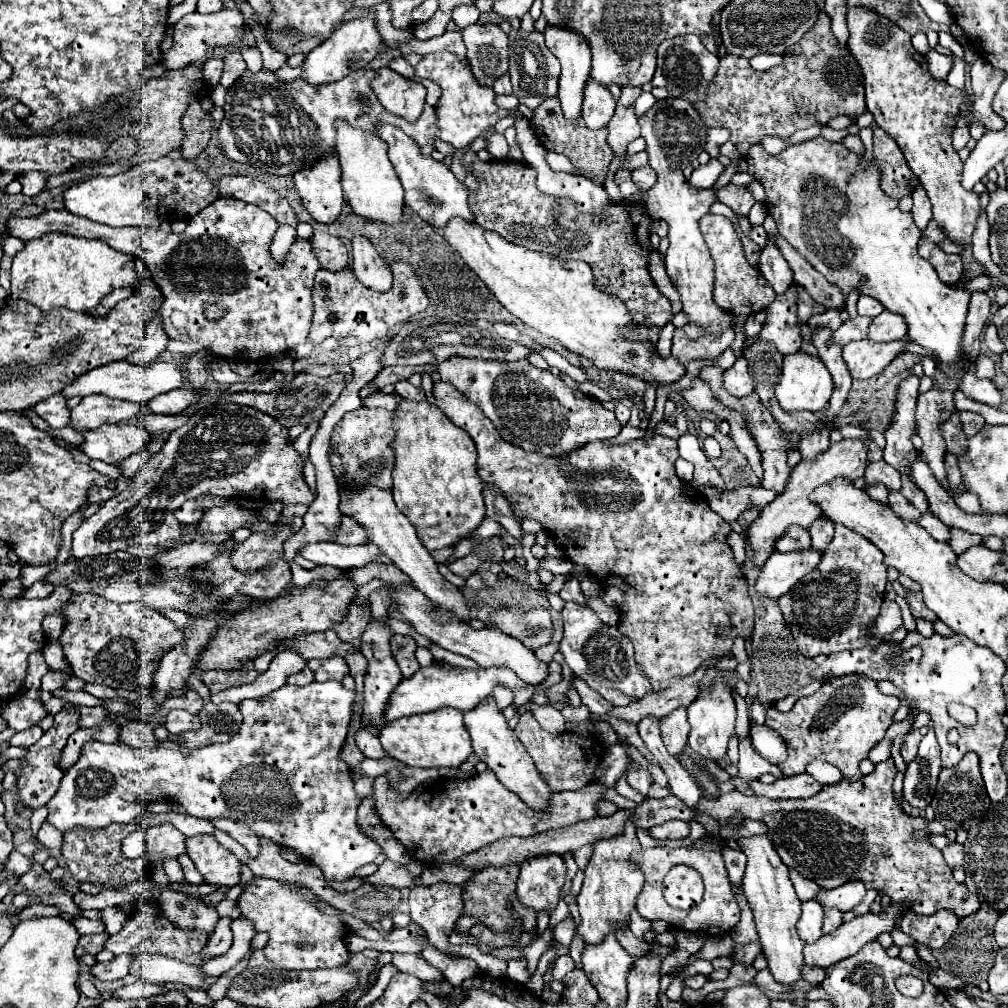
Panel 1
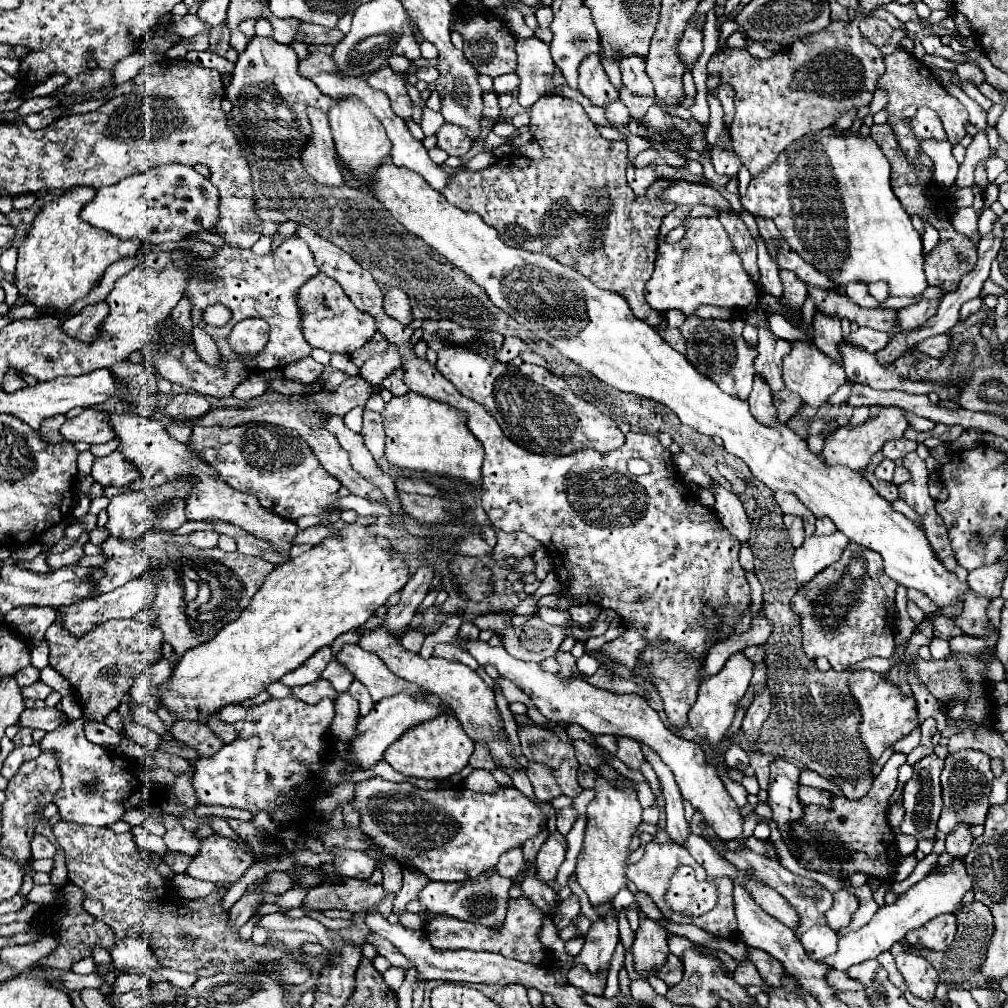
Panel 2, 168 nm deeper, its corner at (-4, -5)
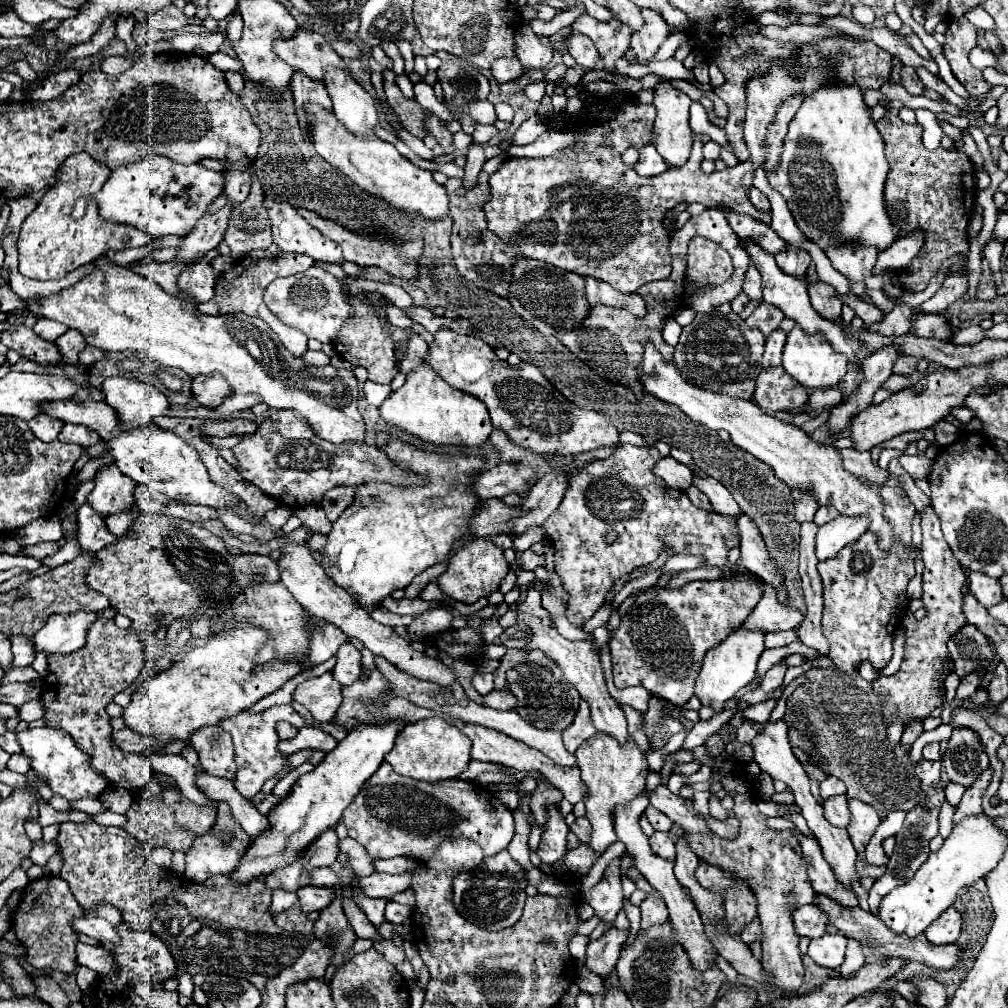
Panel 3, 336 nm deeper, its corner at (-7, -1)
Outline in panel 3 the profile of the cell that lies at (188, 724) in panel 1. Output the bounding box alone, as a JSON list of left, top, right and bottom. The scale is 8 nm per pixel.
[189,726,235,778]

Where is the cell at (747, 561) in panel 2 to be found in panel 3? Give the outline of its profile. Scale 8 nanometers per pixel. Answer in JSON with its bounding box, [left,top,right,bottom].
[743,584,803,634]

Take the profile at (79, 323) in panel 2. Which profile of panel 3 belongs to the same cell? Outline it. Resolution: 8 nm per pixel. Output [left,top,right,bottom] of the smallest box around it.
[55,328,89,364]

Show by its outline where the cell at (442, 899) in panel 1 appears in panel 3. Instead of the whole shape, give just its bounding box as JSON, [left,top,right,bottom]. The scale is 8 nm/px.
[453,852,525,932]

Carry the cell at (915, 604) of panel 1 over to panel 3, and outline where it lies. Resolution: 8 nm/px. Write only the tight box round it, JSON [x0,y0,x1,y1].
[947,624,995,676]

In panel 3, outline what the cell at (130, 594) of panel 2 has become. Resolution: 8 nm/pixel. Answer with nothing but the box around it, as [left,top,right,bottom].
[35,612,101,652]

